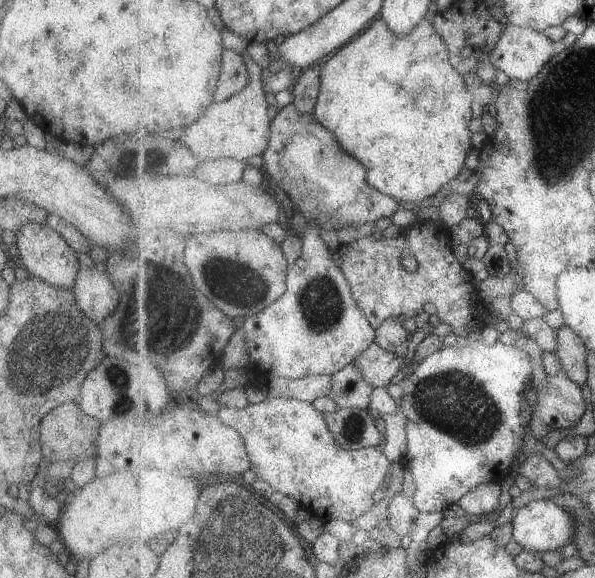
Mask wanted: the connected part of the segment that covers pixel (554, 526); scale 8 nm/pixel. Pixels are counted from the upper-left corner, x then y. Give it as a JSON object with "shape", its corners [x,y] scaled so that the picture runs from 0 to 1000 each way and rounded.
{"shape":[[[924,863],[889,867],[864,884],[857,905],[861,908],[859,933],[864,933],[877,953],[901,957],[904,962],[921,953],[945,952],[948,943],[965,939],[961,931],[966,933],[971,927],[968,920],[971,913],[961,893]]]}

